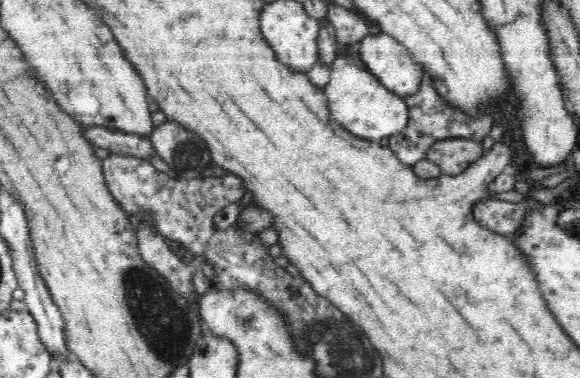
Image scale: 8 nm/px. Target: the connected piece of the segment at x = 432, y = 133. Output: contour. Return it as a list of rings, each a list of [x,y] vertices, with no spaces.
[[[430,75],[427,78],[423,76],[419,91],[412,96],[405,97],[404,100],[409,110],[409,122],[407,127],[393,135],[395,143],[390,142],[388,148],[401,163],[410,167],[422,159],[426,159],[427,152],[437,141],[449,138],[468,138],[475,142],[482,142],[482,139],[489,135],[493,126],[491,115],[471,118],[451,110],[451,106],[447,106],[447,103],[437,95]]]

